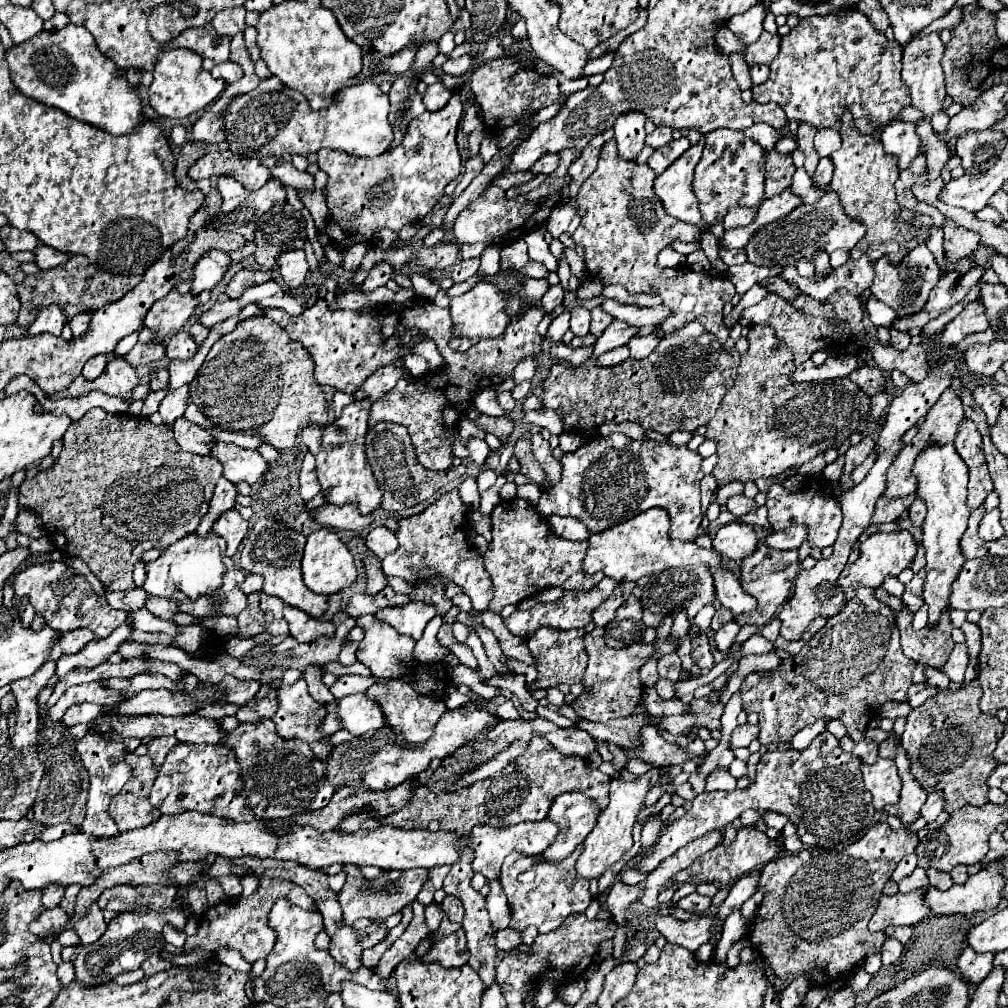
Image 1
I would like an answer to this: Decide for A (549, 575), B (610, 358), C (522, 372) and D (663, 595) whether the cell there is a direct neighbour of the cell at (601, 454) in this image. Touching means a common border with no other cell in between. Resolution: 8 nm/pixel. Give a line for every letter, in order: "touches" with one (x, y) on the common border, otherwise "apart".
A: touches (539, 513)
B: apart
C: apart
D: touches (640, 513)

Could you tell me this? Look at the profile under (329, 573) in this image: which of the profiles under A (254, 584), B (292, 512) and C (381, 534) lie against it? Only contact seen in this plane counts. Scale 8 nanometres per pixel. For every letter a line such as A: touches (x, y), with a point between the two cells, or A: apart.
A: apart
B: touches (301, 570)
C: apart

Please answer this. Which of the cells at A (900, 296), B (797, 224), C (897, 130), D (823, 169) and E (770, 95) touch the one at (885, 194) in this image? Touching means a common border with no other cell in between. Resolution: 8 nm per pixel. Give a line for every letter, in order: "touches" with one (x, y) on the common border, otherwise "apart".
A: touches (904, 257)
B: touches (840, 203)
C: touches (890, 153)
D: touches (833, 171)
E: touches (854, 123)

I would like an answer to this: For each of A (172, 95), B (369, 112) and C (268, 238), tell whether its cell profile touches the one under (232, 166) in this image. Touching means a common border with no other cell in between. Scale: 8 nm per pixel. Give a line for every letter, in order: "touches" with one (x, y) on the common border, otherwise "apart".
A: apart
B: touches (242, 155)
C: apart

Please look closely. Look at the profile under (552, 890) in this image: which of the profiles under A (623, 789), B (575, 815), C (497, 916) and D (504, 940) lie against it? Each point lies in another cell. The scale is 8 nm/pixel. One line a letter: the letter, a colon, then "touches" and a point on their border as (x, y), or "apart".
A: touches (575, 866)
B: touches (560, 859)
C: touches (506, 900)
D: touches (514, 929)

